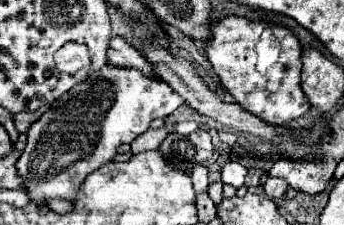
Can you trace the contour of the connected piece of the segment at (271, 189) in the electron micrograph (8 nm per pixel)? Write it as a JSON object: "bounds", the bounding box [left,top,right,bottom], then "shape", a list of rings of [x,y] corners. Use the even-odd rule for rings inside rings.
{"bounds":[262,177,290,197],"shape":[[[268,177],[266,183],[262,185],[262,189],[264,189],[264,193],[266,193],[268,197],[282,197],[282,195],[288,191],[288,187],[290,187],[290,185],[286,185],[286,181],[276,179],[276,177]]]}

